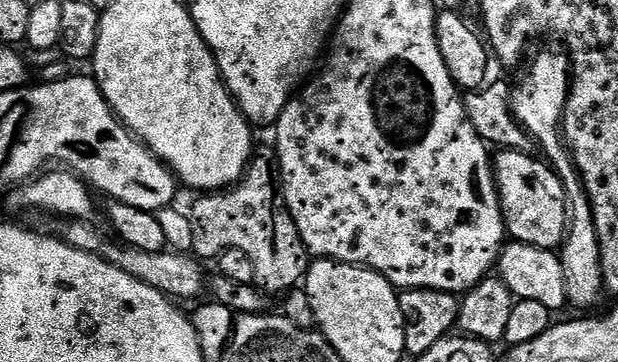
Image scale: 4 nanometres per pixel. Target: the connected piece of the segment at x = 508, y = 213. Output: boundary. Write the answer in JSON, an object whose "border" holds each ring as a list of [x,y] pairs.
{"border":[[[499,150],[493,158],[495,187],[508,235],[526,246],[558,251],[567,236],[569,211],[563,181],[542,157],[521,150]]]}

